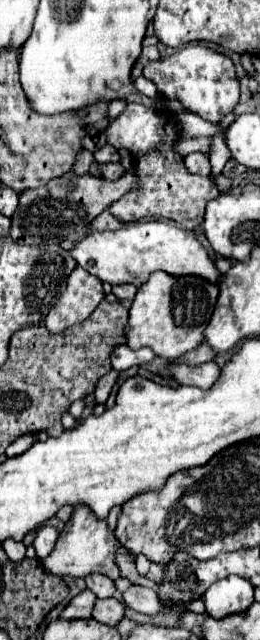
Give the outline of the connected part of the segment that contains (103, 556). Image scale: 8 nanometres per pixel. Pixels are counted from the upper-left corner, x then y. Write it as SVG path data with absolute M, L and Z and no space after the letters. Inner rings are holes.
M75 505L71 521L65 523L65 529L59 535L53 553L41 563L45 565L45 569L49 569L49 573L57 573L59 577L63 575L87 577L89 573L103 573L111 579L119 579L121 571L115 561L115 555L119 549L121 549L121 543L115 539L115 529L109 529L105 519L99 521L87 505Z

